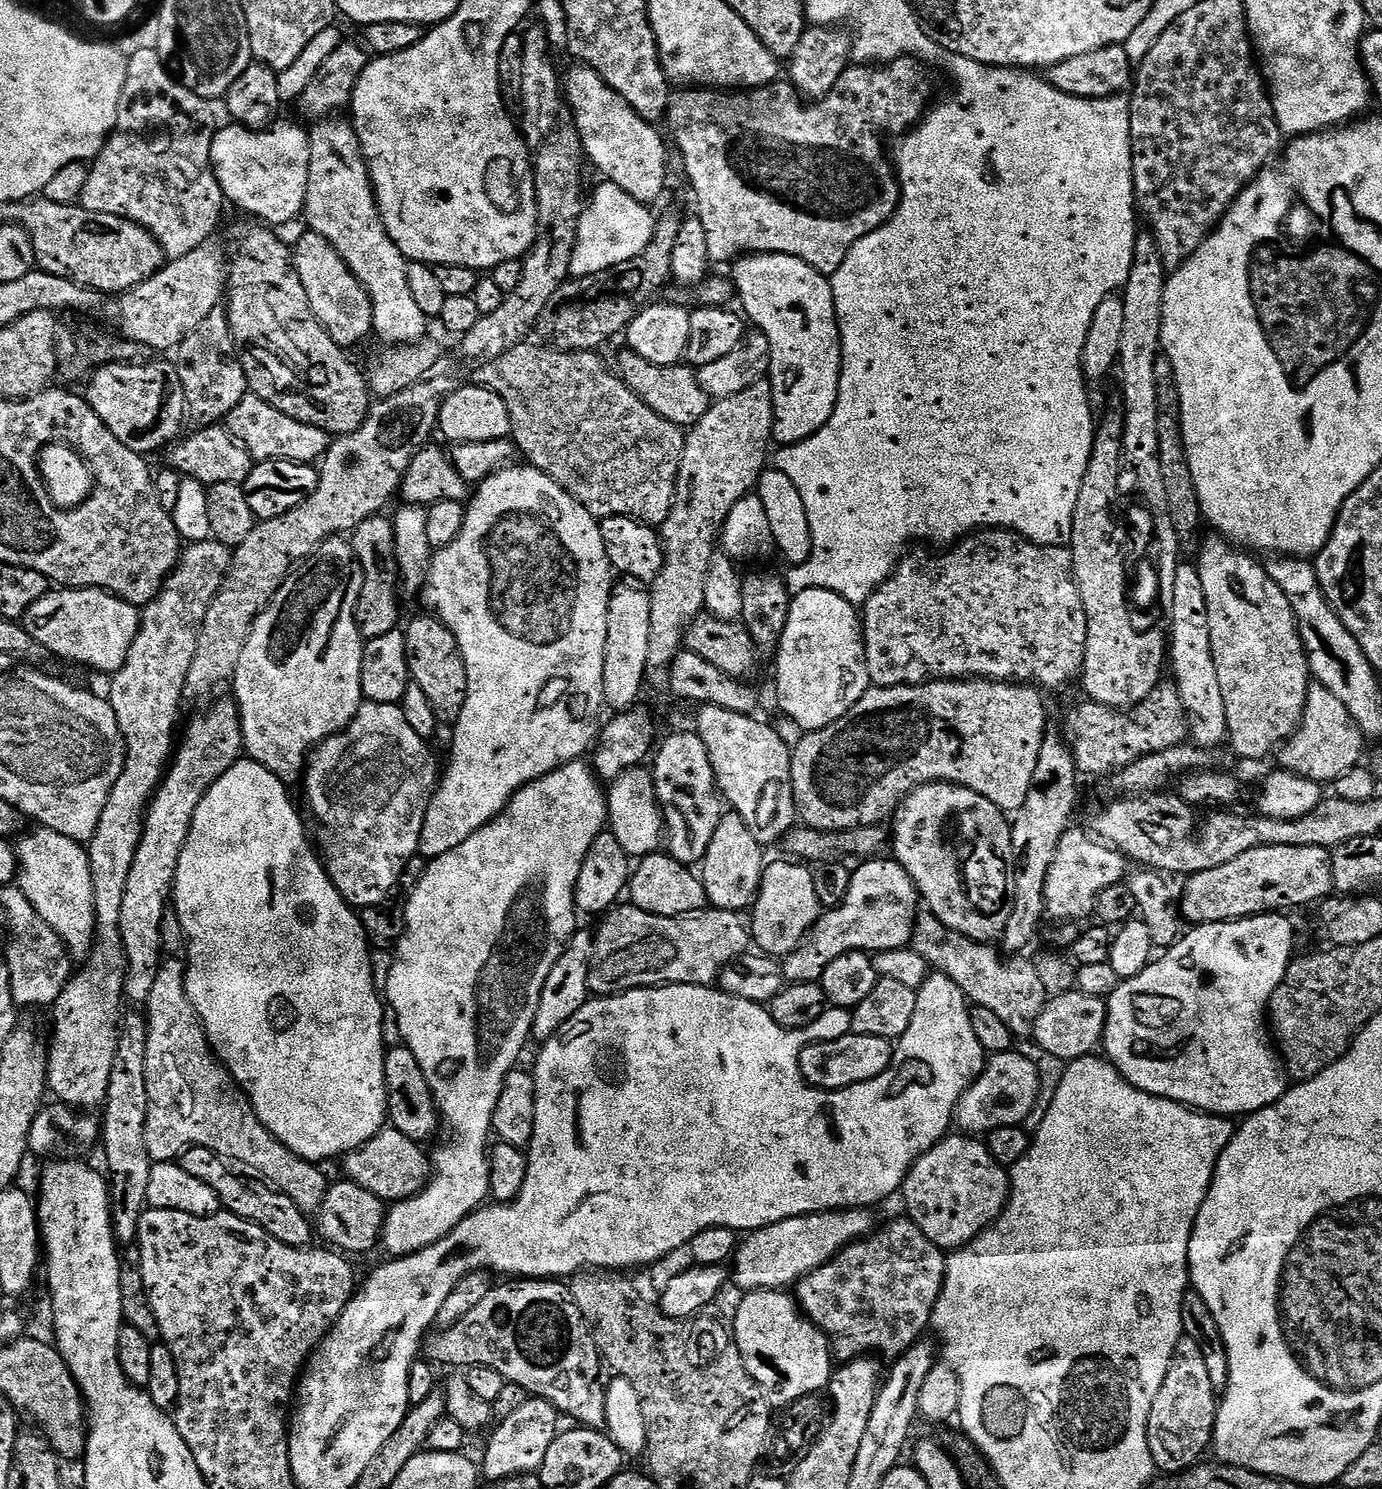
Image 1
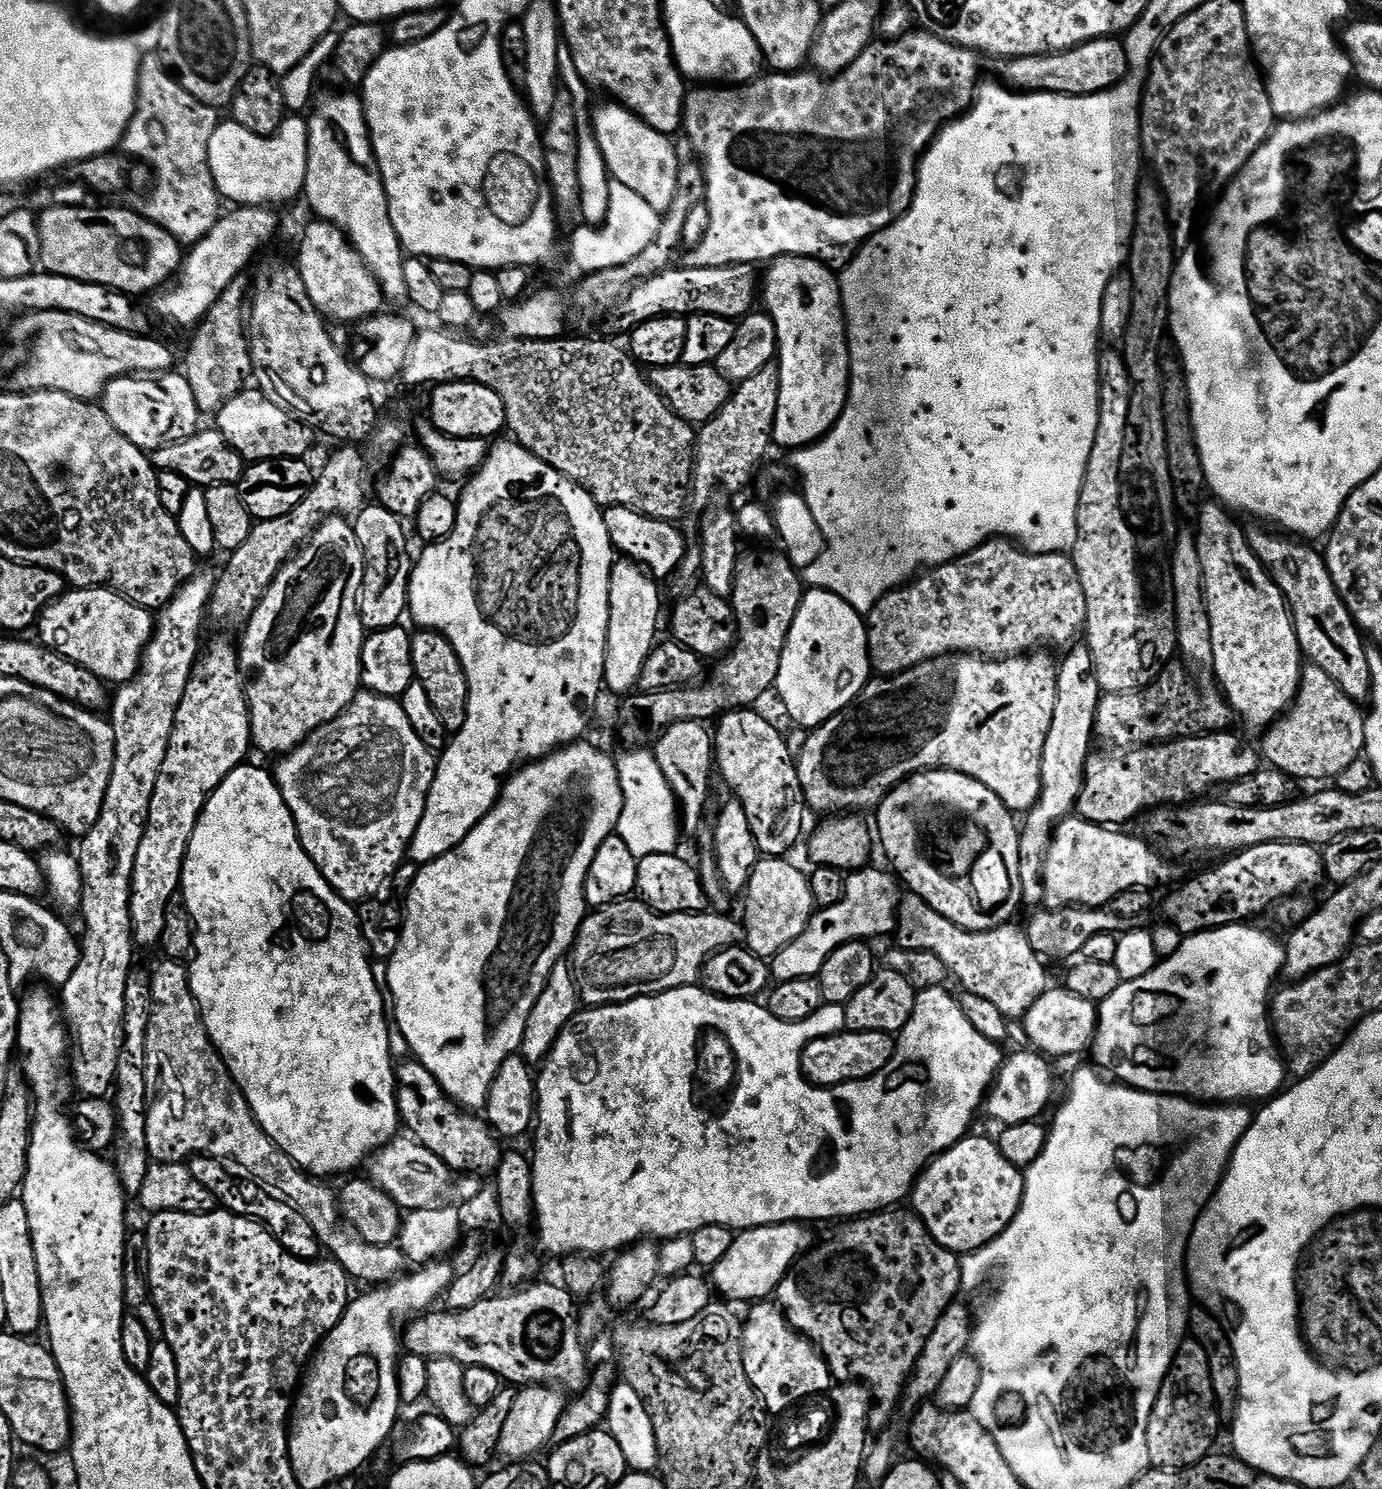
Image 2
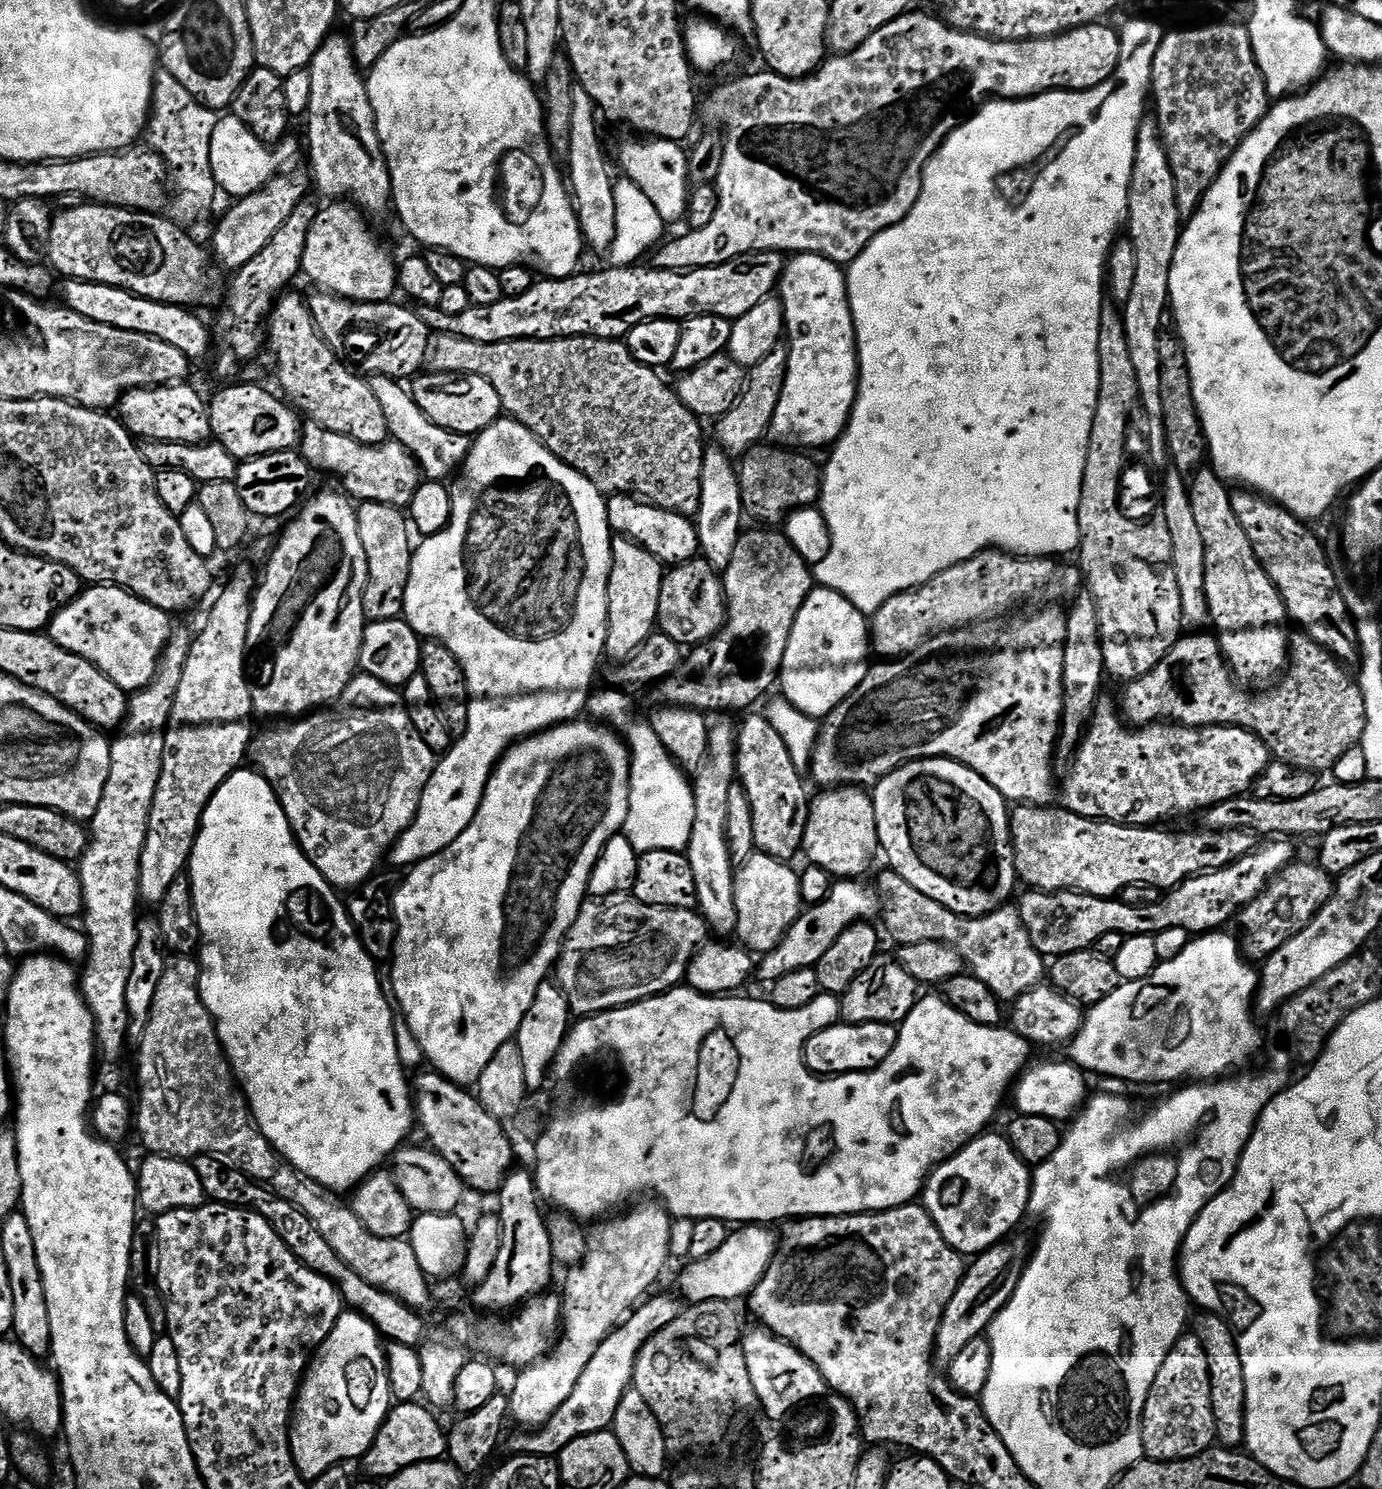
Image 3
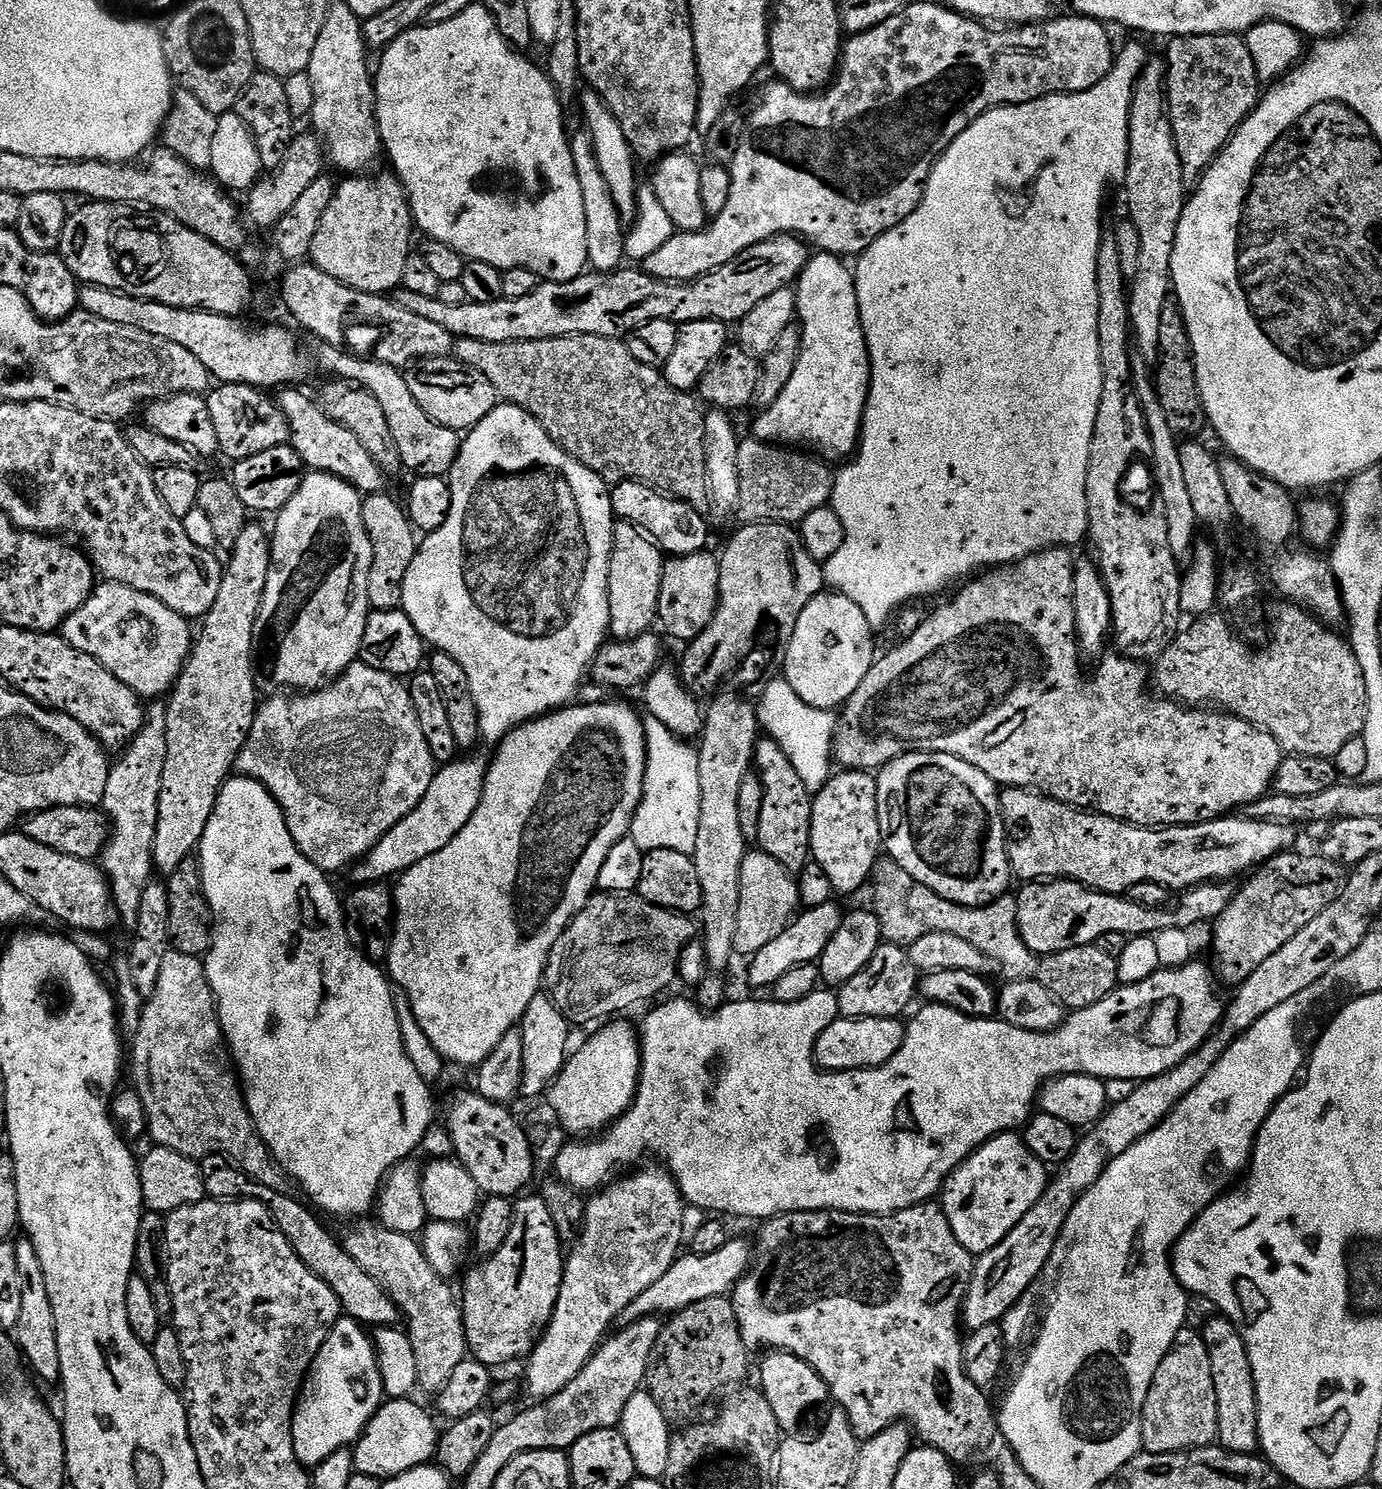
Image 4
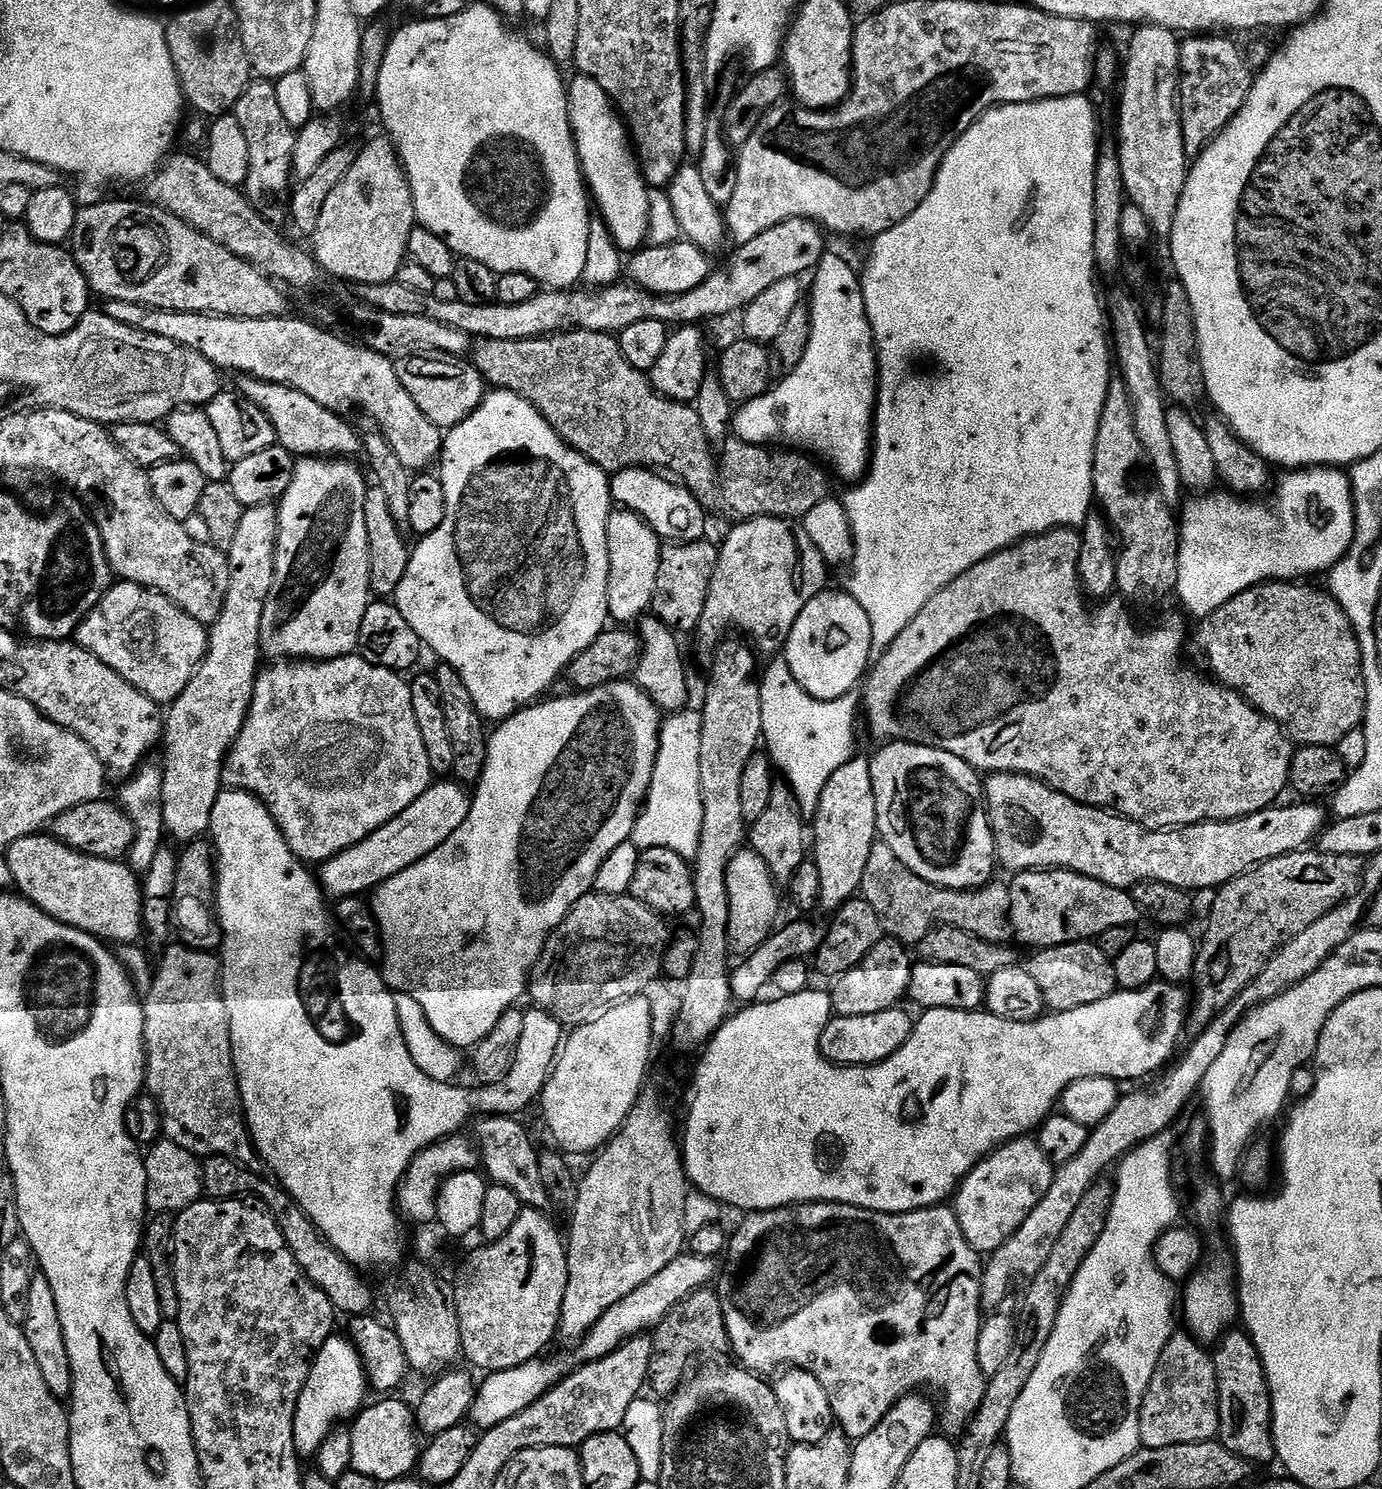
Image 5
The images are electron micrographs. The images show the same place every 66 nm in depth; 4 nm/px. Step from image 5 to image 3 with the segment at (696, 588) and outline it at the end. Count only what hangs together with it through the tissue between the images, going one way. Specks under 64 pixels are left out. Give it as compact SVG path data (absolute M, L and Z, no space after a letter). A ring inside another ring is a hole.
M702 558L688 560L684 564L669 567L664 574L658 598L659 631L664 632L681 646L707 644L724 626L726 605L724 603L724 581L721 573Z

